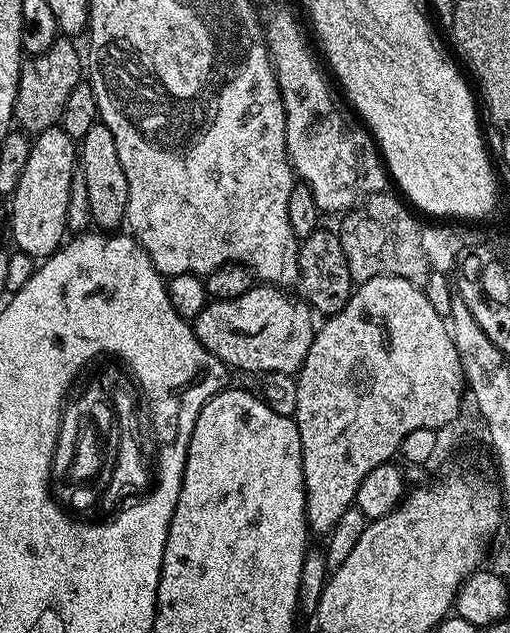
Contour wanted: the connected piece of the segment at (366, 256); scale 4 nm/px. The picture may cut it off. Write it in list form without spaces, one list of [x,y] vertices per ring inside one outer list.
[[[381,191],[365,198],[364,205],[378,209],[374,217],[355,207],[341,218],[342,229],[339,228],[337,234],[348,259],[348,271],[356,283],[373,277],[403,277],[415,283],[425,282],[432,270],[422,246],[423,226],[418,226],[415,214],[397,196],[389,197],[387,193]]]

